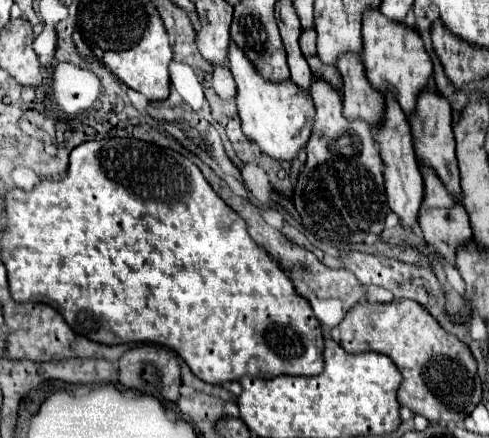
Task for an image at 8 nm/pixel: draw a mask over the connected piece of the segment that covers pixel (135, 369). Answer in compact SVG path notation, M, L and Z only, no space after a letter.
M136 345L128 349L120 357L120 383L128 389L136 389L140 393L152 395L160 401L176 401L178 399L178 389L182 385L180 381L180 367L176 355L172 355L166 347L160 345Z

